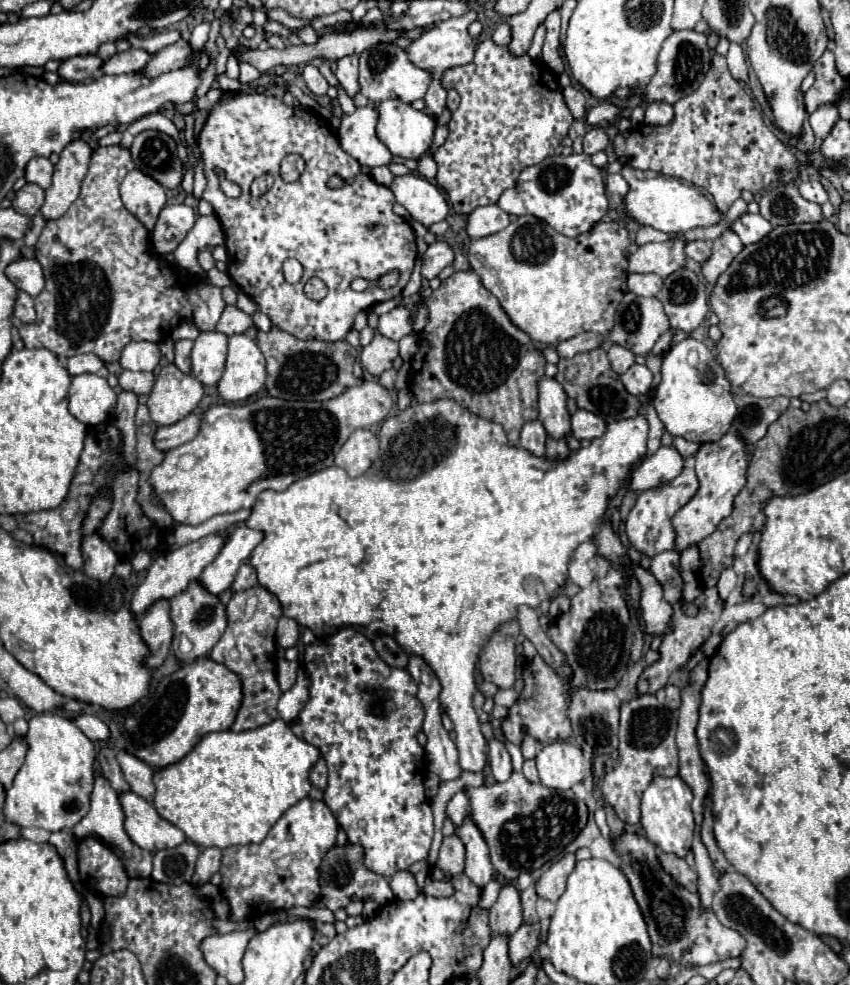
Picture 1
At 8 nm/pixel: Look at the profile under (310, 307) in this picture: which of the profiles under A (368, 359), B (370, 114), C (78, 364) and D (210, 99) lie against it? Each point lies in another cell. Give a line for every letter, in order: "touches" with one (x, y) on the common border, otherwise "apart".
A: apart
B: touches (345, 151)
C: apart
D: touches (216, 103)

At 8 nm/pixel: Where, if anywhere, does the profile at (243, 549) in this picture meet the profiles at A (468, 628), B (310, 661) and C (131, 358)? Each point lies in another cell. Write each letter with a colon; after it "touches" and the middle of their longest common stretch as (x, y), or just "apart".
A: touches (258, 543)
B: apart
C: apart

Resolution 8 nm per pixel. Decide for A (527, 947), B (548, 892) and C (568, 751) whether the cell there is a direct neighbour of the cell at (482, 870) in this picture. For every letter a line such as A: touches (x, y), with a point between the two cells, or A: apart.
A: apart
B: apart
C: apart

